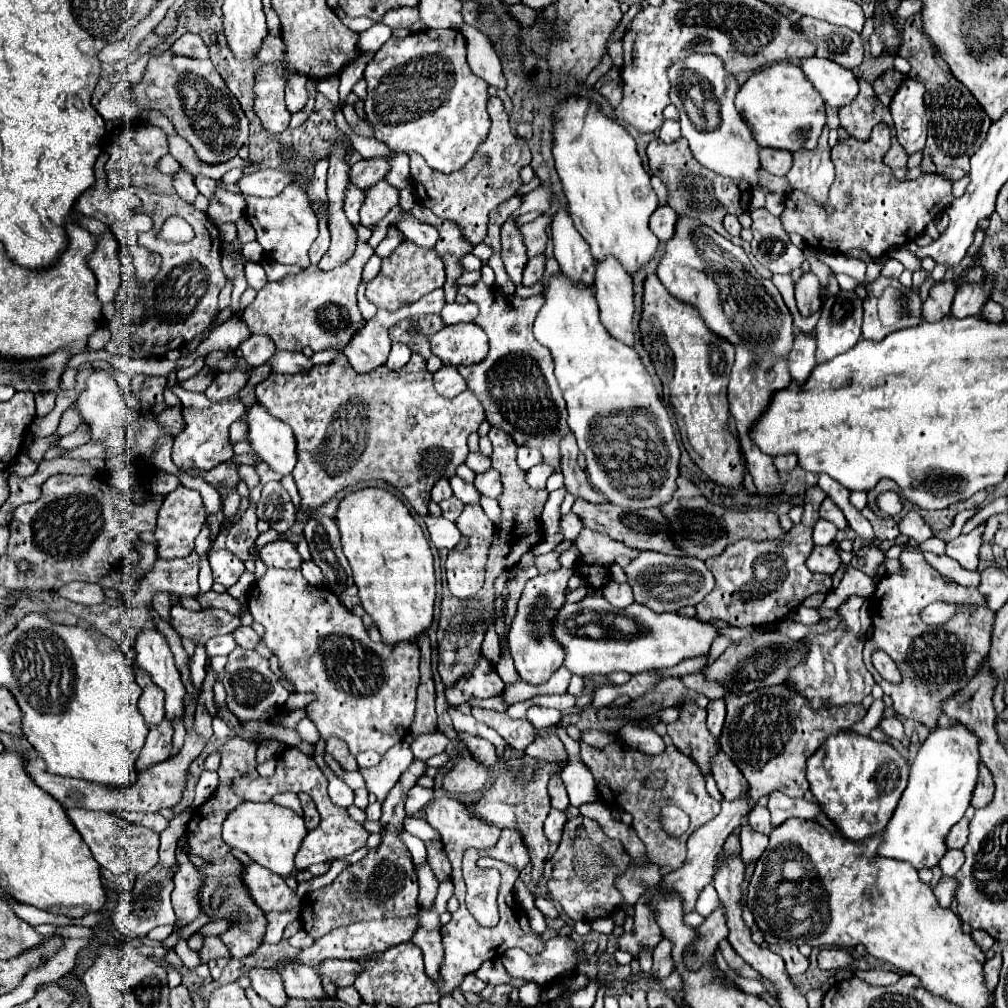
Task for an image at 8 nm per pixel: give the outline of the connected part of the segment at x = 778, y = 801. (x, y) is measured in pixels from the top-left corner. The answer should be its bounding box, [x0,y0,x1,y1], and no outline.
[769,791,819,827]

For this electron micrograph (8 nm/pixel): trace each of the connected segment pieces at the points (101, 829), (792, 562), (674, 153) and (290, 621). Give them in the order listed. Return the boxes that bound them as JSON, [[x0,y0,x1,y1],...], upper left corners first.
[[65,809,159,875],[697,485,831,627],[647,139,751,255],[249,567,419,755]]

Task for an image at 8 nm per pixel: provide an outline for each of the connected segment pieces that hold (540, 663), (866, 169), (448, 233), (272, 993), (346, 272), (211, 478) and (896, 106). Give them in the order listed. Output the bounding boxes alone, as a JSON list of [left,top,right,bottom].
[[509,569,573,685],[781,123,953,257],[411,203,474,303],[249,969,289,1007],[243,241,373,351],[181,459,239,489],[891,79,927,155]]

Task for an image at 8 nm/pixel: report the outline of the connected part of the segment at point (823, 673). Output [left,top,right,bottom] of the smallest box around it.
[785,597,875,707]

